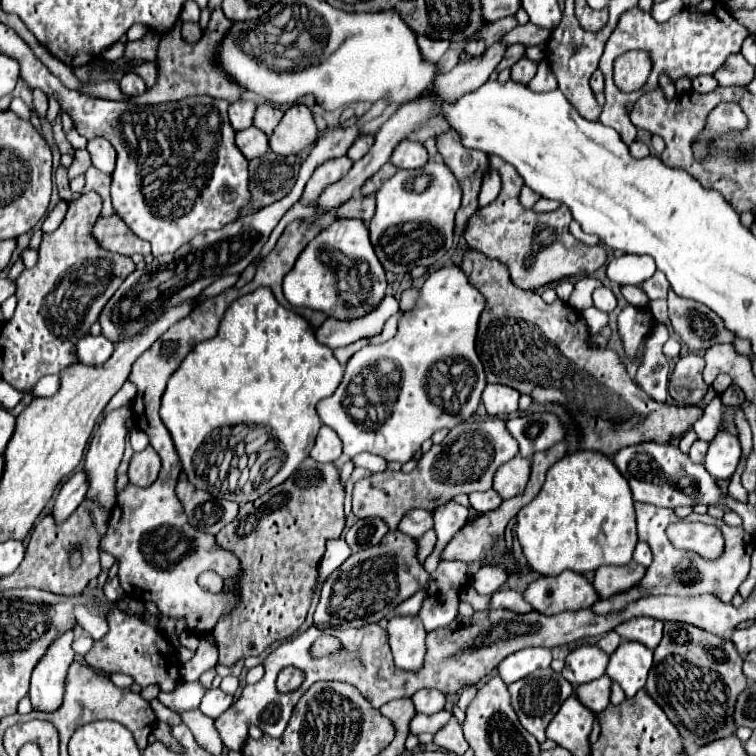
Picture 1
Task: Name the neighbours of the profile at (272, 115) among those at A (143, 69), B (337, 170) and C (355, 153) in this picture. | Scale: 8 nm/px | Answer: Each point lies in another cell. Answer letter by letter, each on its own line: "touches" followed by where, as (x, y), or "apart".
A: apart
B: apart
C: apart

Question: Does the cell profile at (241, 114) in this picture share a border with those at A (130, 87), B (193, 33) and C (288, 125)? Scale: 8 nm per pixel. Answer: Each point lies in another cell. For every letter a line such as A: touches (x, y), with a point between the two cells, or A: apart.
A: apart
B: apart
C: apart

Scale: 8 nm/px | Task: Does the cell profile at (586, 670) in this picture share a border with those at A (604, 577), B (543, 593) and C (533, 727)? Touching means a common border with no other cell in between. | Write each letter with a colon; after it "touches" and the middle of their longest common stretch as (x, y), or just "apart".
A: apart
B: apart
C: touches (567, 679)

